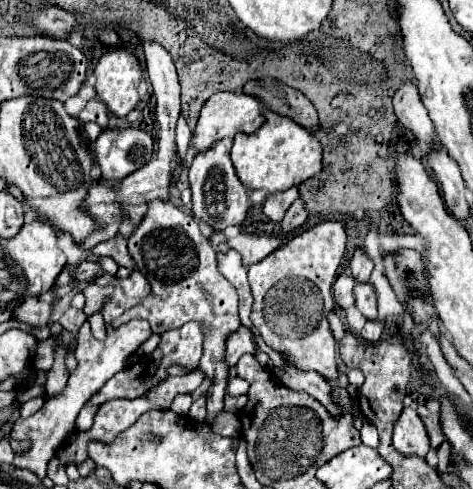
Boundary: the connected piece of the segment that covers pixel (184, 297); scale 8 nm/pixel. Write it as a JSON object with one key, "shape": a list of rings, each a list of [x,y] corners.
{"shape":[[[153,199],[147,205],[147,215],[133,231],[131,239],[127,239],[127,249],[137,265],[137,271],[147,275],[151,295],[147,295],[143,303],[127,309],[121,317],[111,322],[111,326],[117,328],[132,319],[147,319],[153,333],[165,333],[169,329],[183,327],[185,321],[197,321],[205,333],[199,369],[203,369],[211,379],[211,387],[207,391],[207,421],[211,421],[223,409],[225,387],[229,381],[229,367],[223,359],[225,341],[227,335],[237,331],[241,325],[237,313],[237,291],[217,271],[217,251],[195,217],[179,211],[167,199]]]}

